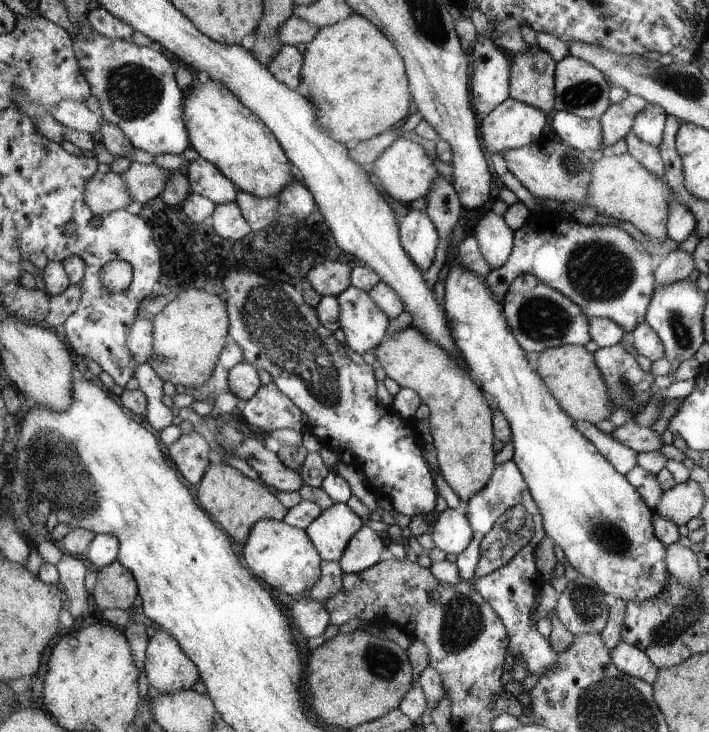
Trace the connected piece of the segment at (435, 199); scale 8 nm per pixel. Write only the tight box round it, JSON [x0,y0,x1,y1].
[424,176,462,288]

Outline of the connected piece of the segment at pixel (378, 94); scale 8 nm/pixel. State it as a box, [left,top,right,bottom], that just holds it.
[301,13,412,146]

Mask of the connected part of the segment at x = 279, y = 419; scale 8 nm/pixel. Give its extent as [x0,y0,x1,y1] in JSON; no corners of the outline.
[242,382,308,434]

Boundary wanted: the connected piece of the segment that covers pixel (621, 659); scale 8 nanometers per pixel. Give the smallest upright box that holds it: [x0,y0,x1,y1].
[610,640,658,685]

